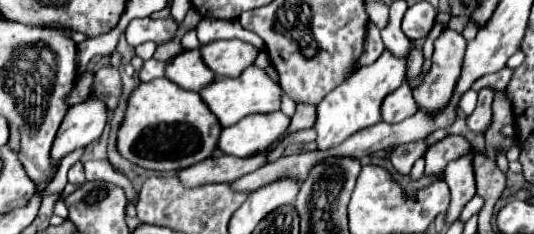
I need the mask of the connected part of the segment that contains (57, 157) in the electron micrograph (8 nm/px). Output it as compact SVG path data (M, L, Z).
M84 101L70 107L50 149L54 169L60 167L60 161L68 153L86 147L88 143L98 139L102 129L106 127L106 121L108 113L102 109L102 101Z

